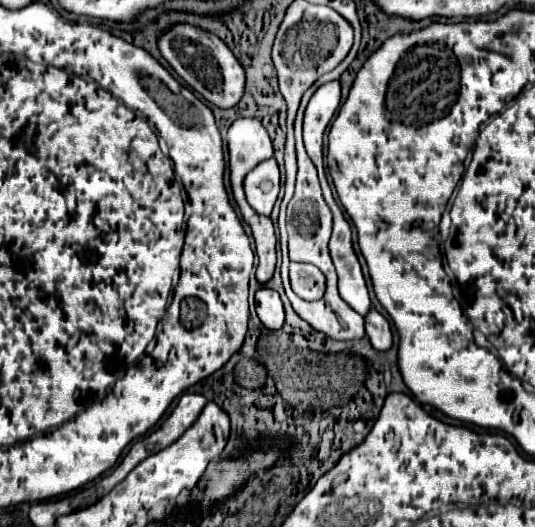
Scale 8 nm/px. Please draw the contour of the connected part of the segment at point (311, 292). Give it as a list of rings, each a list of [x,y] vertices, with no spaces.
[[[291,262],[289,276],[291,276],[291,288],[299,298],[303,298],[307,302],[323,298],[323,294],[325,294],[325,276],[317,266]]]

